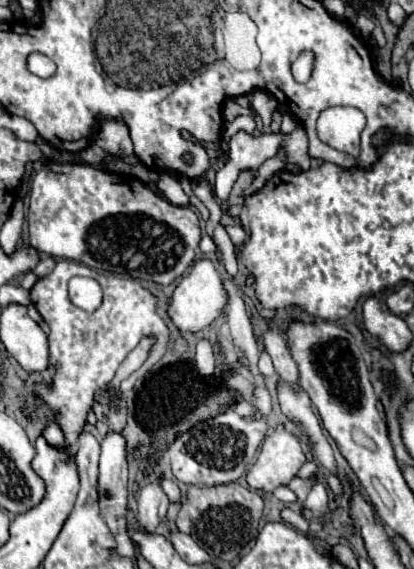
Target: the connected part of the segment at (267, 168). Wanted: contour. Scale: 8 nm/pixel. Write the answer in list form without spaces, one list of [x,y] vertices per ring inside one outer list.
[[[279,149],[275,157],[267,159],[267,161],[259,167],[257,177],[253,180],[250,187],[244,191],[244,196],[249,196],[253,192],[261,189],[275,173],[283,171],[283,167],[285,167],[285,149]]]

